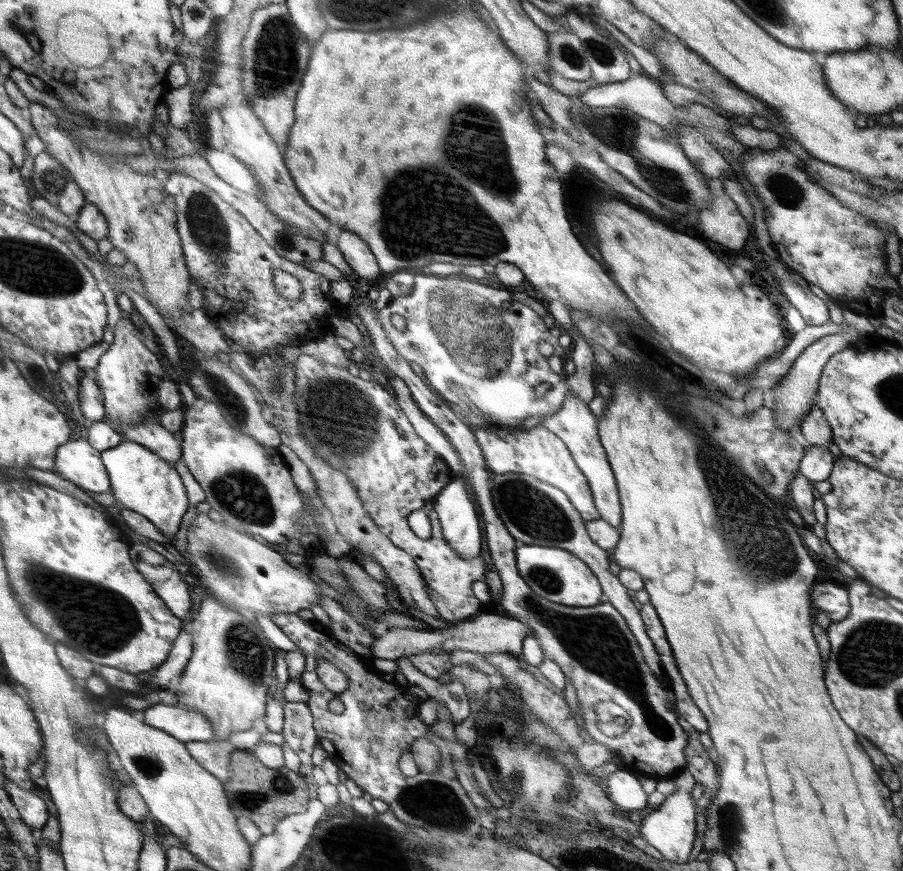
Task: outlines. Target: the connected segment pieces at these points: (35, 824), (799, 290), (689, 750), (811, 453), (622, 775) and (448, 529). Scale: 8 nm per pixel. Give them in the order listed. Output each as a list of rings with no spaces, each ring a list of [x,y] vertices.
[[[5,777],[5,788],[14,806],[18,809],[20,820],[28,826],[28,830],[34,835],[39,835],[44,829],[44,822],[48,820],[48,810],[44,810],[42,798],[32,794],[32,790],[20,788]]]
[[[782,280],[780,284],[786,298],[800,311],[808,326],[821,325],[829,321],[827,306],[812,294],[809,288],[805,288],[793,280]]]
[[[689,737],[688,744],[684,747],[687,763],[685,768],[695,778],[695,782],[702,785],[704,792],[698,801],[698,808],[706,814],[707,804],[718,790],[719,772],[706,748],[696,738]]]
[[[807,446],[804,456],[799,464],[799,470],[813,486],[814,498],[821,498],[822,494],[815,488],[817,482],[830,477],[834,458],[826,446]]]
[[[618,768],[609,774],[604,786],[612,802],[626,810],[640,810],[647,806],[647,794],[644,792],[640,778],[627,770]]]
[[[464,476],[452,480],[432,500],[433,509],[437,512],[441,526],[442,536],[459,556],[479,556],[480,548],[482,548],[482,530],[480,530],[480,520],[478,520],[478,512],[476,512],[474,502]]]

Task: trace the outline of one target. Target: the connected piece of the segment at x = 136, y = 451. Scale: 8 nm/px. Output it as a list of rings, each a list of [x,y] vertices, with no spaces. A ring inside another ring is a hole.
[[[124,440],[118,446],[104,450],[102,459],[111,478],[111,493],[115,500],[122,508],[145,516],[165,536],[166,541],[173,542],[182,516],[189,509],[186,489],[174,465],[132,440]]]

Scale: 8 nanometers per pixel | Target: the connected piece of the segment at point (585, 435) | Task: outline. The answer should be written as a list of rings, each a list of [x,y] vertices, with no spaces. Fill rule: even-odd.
[[[569,390],[566,393],[566,402],[562,404],[560,410],[552,414],[552,416],[546,417],[541,421],[540,425],[550,429],[550,432],[559,436],[562,442],[567,444],[568,450],[578,465],[578,469],[584,474],[591,488],[594,504],[596,510],[600,513],[601,519],[609,522],[612,526],[619,526],[623,518],[619,490],[606,451],[599,439],[598,423],[597,416],[594,416],[588,410],[588,406],[580,398],[572,396]]]

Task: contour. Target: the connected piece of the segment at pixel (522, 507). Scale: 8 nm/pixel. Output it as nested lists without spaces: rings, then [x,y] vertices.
[[[506,472],[505,474],[498,475],[494,474],[492,479],[490,479],[490,486],[494,508],[496,509],[500,520],[504,523],[506,530],[508,530],[508,532],[516,540],[522,540],[524,544],[536,544],[536,546],[538,546],[538,544],[544,544],[546,546],[563,548],[564,550],[571,552],[571,554],[575,554],[578,558],[580,558],[580,560],[583,560],[588,565],[588,568],[590,568],[590,570],[594,573],[594,576],[596,576],[599,580],[604,596],[606,596],[606,600],[608,600],[618,613],[620,613],[622,619],[626,621],[630,632],[632,632],[632,634],[636,637],[647,667],[652,671],[652,674],[658,676],[658,681],[660,681],[660,683],[664,686],[667,694],[667,689],[671,689],[670,682],[668,680],[668,676],[666,676],[665,668],[661,663],[659,654],[656,652],[654,643],[646,634],[644,623],[639,614],[639,606],[630,599],[631,596],[626,593],[627,588],[619,581],[619,578],[610,573],[608,569],[608,551],[600,548],[600,546],[598,546],[589,537],[583,518],[580,516],[578,510],[574,508],[574,505],[568,500],[566,494],[564,494],[564,492],[562,492],[559,488],[547,484],[546,482],[542,482],[542,480],[534,478],[534,476],[530,476],[528,474],[517,474],[516,472]]]

